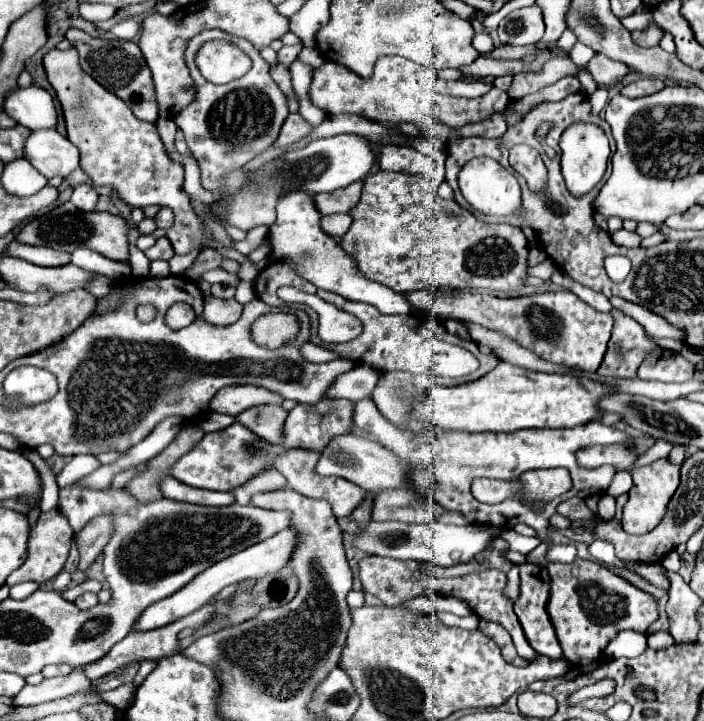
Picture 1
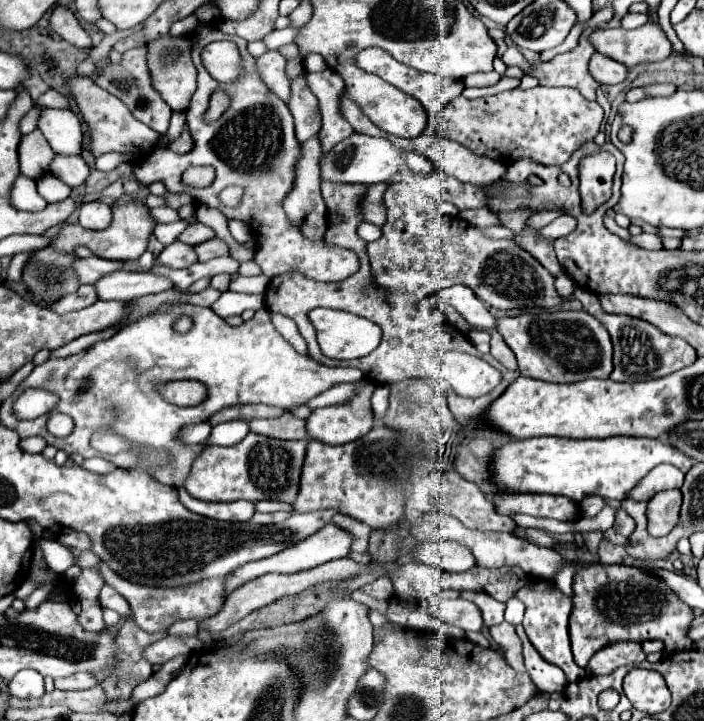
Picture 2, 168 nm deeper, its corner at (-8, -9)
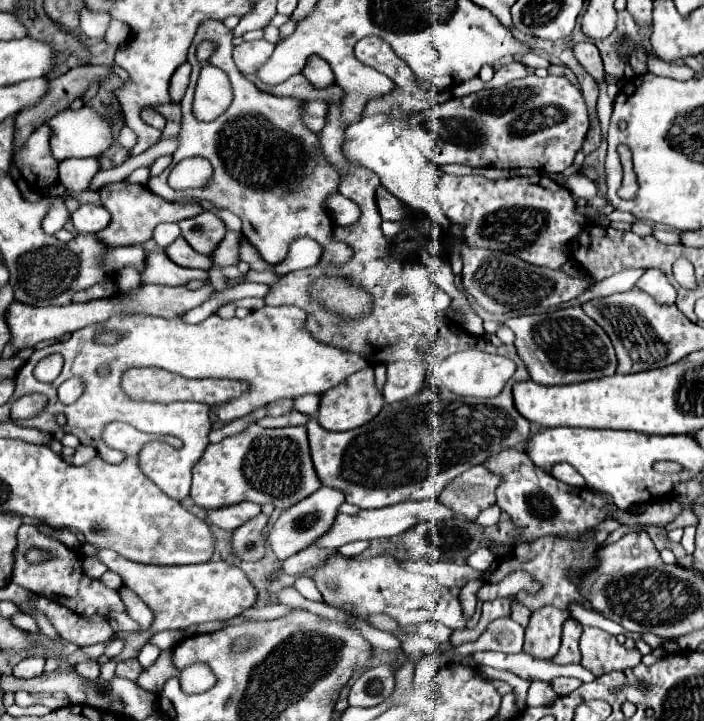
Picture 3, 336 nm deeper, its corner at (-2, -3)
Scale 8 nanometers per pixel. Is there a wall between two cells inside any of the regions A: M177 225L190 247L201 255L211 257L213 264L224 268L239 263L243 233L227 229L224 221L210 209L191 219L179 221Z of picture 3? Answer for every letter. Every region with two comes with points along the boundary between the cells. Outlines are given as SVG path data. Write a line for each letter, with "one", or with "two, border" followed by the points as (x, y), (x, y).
A: two, border (229, 230), (215, 247), (211, 256)

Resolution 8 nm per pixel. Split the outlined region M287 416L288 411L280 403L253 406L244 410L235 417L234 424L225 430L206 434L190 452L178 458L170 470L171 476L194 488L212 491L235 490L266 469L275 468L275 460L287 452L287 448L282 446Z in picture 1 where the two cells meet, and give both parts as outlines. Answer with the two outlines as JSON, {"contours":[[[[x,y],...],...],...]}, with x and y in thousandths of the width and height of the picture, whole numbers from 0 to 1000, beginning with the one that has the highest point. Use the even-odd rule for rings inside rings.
{"contours":[[[[391,559],[359,563],[334,580],[337,585],[371,605],[374,610],[384,612],[385,616],[401,616],[405,609],[402,595],[408,577],[409,570],[398,559]]],[[[335,584],[320,596],[288,605],[270,627],[253,635],[241,656],[266,674],[301,681],[328,681],[378,650],[391,649],[391,638],[405,627],[408,621],[401,616],[385,616]]]]}

